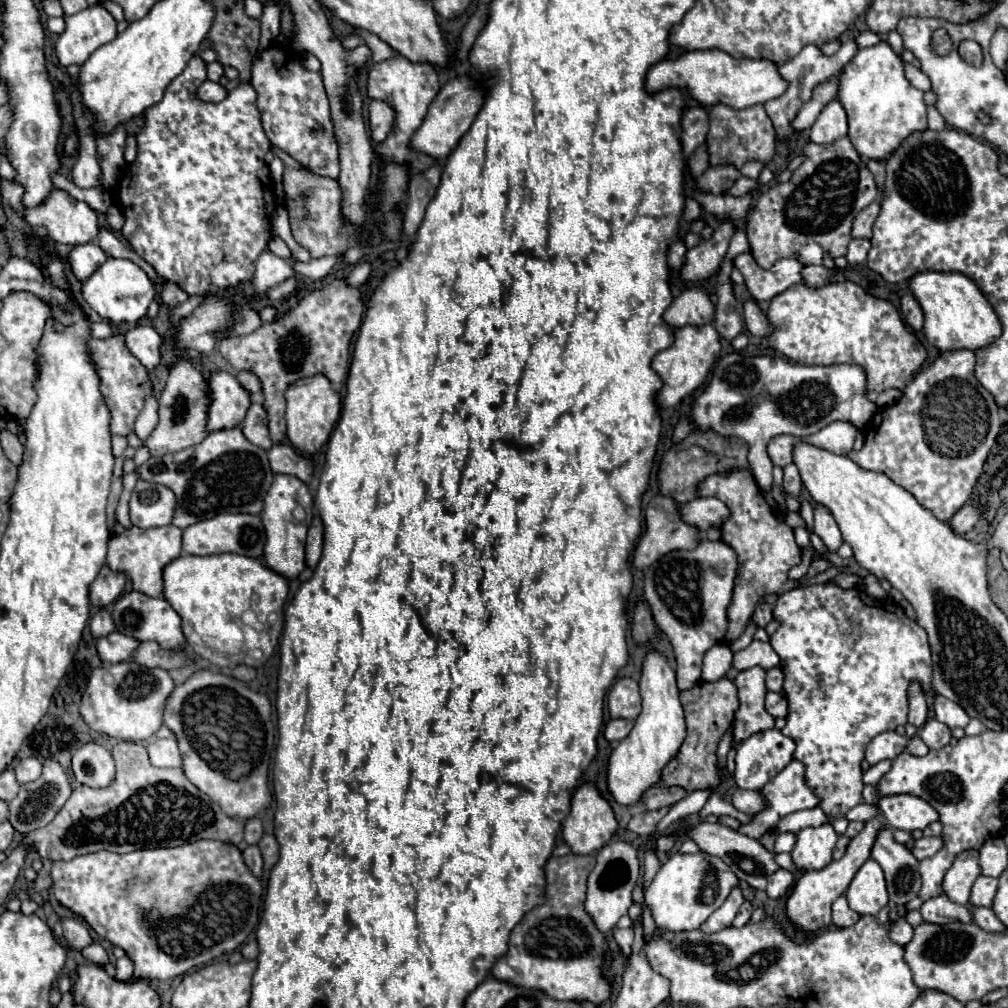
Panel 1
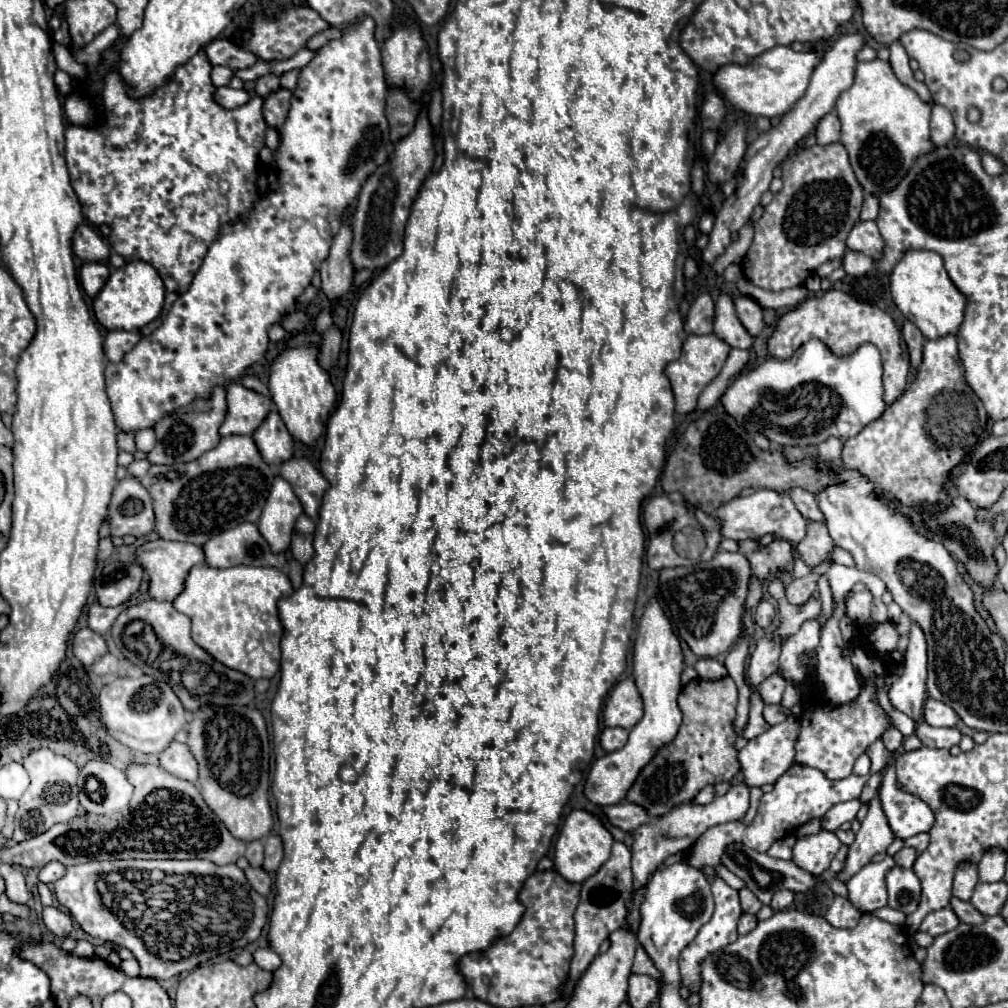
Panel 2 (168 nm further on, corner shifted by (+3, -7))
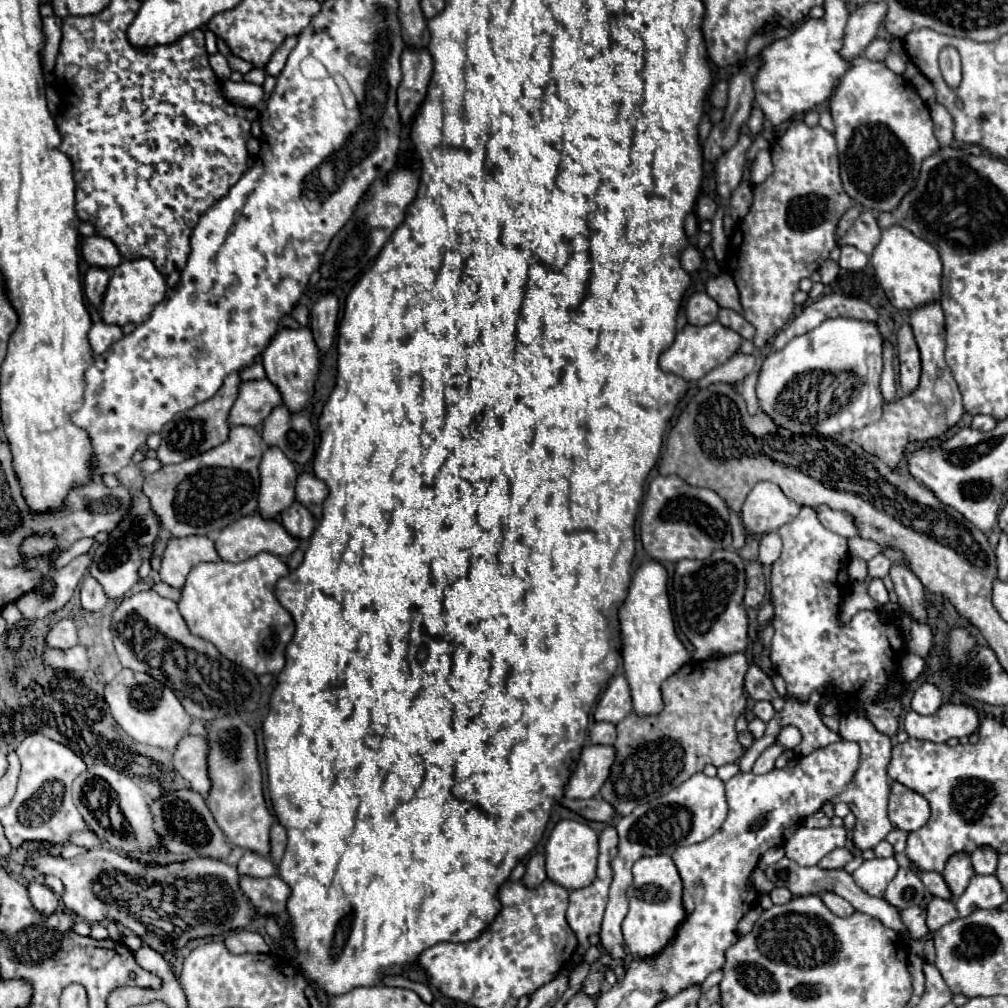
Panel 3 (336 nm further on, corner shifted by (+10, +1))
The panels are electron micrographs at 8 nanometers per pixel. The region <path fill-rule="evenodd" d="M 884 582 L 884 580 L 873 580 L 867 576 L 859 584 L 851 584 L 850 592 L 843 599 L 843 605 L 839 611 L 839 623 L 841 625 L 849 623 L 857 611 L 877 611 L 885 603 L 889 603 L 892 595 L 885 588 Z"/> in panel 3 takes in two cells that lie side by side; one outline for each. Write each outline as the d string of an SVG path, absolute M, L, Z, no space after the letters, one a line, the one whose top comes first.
M867 576L859 584L851 584L850 592L847 593L845 599L843 599L843 605L841 605L841 611L839 611L839 623L845 625L849 623L851 617L857 613L857 611L870 610L877 611L880 608L879 603L868 594L868 587L873 579Z
M881 579L873 580L868 587L868 594L872 599L879 603L879 606L882 607L885 603L889 603L892 600L892 595L885 588L885 581Z

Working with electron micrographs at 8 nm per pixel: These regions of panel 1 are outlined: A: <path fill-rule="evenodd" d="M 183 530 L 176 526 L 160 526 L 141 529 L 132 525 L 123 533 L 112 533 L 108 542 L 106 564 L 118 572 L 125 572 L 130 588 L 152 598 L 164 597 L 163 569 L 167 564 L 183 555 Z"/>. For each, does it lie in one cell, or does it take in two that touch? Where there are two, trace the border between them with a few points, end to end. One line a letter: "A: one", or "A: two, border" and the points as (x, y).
A: one

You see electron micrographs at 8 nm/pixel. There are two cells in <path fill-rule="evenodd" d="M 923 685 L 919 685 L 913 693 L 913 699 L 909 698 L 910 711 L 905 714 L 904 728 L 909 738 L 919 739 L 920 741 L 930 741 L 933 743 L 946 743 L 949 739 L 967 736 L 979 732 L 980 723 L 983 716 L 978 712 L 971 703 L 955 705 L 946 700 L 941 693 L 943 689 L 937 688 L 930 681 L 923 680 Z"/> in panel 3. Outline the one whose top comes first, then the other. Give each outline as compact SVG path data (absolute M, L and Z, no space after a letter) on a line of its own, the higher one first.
M923 680L923 685L919 685L913 693L913 699L909 698L910 709L919 713L919 715L933 715L943 702L946 701L946 696L943 697L943 689L937 688L930 681Z
M947 700L933 715L919 715L913 710L905 714L904 728L909 738L933 743L946 743L949 739L979 732L983 716L971 703L955 705Z

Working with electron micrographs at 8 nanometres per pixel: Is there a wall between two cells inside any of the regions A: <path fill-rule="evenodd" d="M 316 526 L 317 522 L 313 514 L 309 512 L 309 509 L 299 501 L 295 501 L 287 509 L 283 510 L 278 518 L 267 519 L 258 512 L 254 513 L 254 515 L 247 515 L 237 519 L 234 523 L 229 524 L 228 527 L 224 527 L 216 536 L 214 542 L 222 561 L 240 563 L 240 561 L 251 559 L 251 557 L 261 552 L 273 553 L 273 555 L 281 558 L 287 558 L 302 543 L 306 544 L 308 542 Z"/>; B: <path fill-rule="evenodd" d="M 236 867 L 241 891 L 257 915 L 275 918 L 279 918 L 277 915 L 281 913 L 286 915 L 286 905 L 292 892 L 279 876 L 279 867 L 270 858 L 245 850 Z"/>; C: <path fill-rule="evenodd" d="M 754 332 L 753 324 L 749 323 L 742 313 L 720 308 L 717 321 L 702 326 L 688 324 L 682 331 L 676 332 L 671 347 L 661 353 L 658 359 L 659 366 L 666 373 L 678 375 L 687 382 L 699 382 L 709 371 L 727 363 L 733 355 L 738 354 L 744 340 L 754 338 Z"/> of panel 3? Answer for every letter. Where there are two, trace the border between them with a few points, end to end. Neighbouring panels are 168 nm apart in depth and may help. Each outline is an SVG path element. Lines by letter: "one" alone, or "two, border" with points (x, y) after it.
A: two, border (278, 518), (282, 526), (301, 543)
B: two, border (278, 874), (262, 878), (247, 875), (240, 876)
C: two, border (716, 321), (732, 328), (743, 340)

